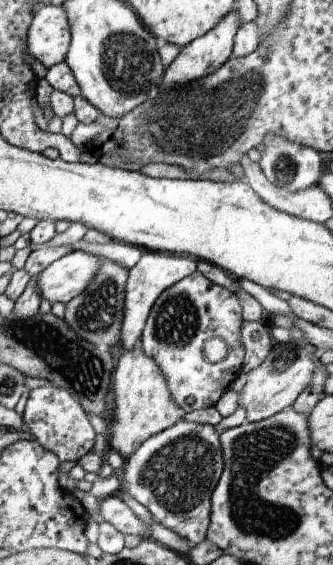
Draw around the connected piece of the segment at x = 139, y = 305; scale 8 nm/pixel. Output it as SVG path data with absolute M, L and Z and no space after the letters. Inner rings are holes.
M143 250L140 260L129 270L125 284L124 316L119 338L125 351L140 344L147 318L156 299L167 288L196 271L197 261L191 255Z

